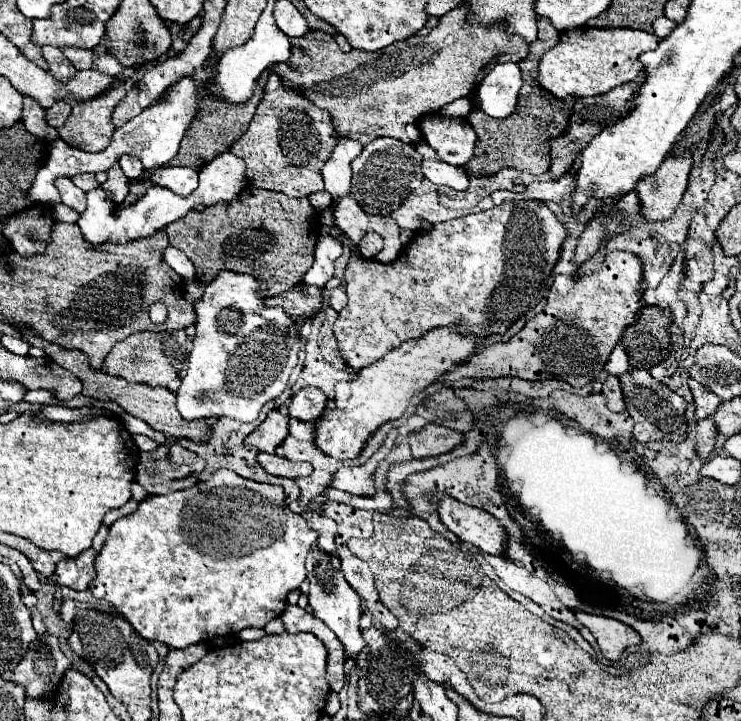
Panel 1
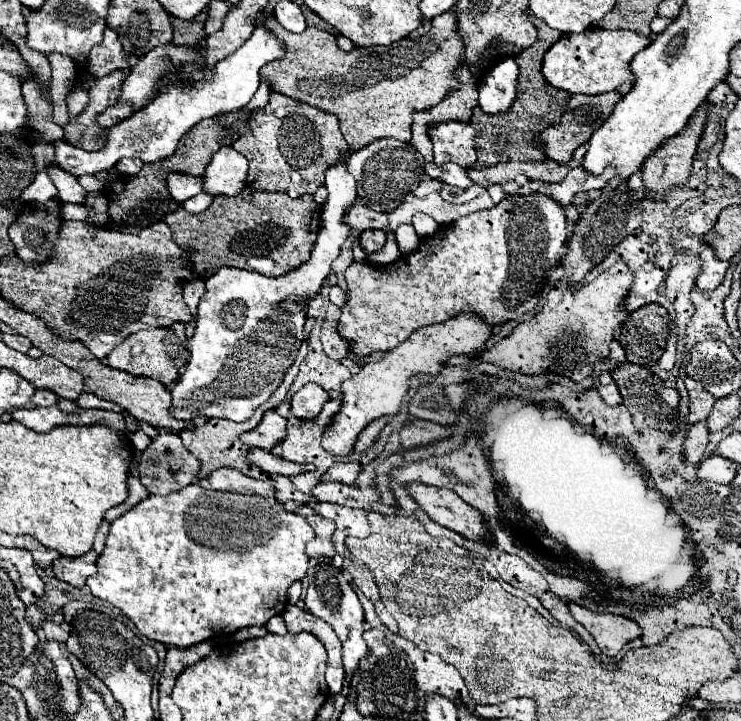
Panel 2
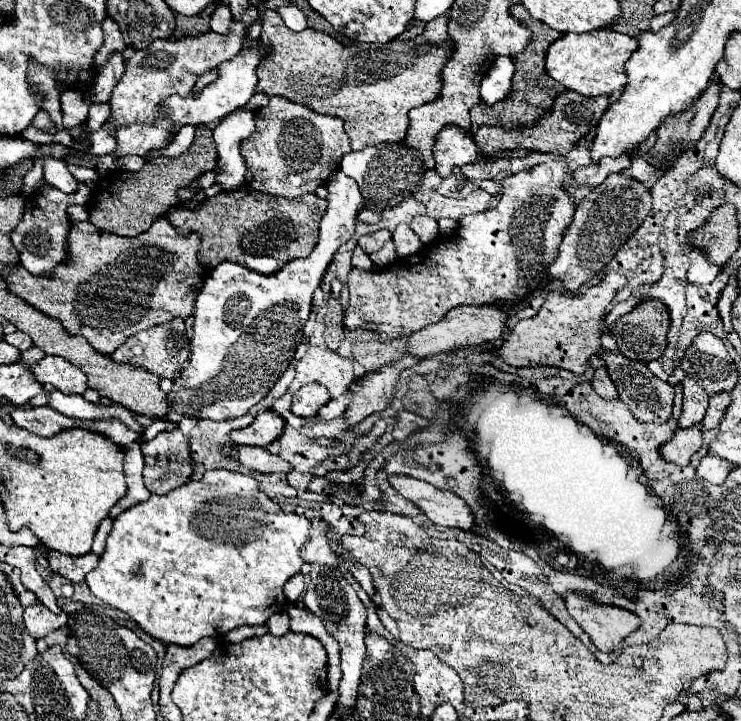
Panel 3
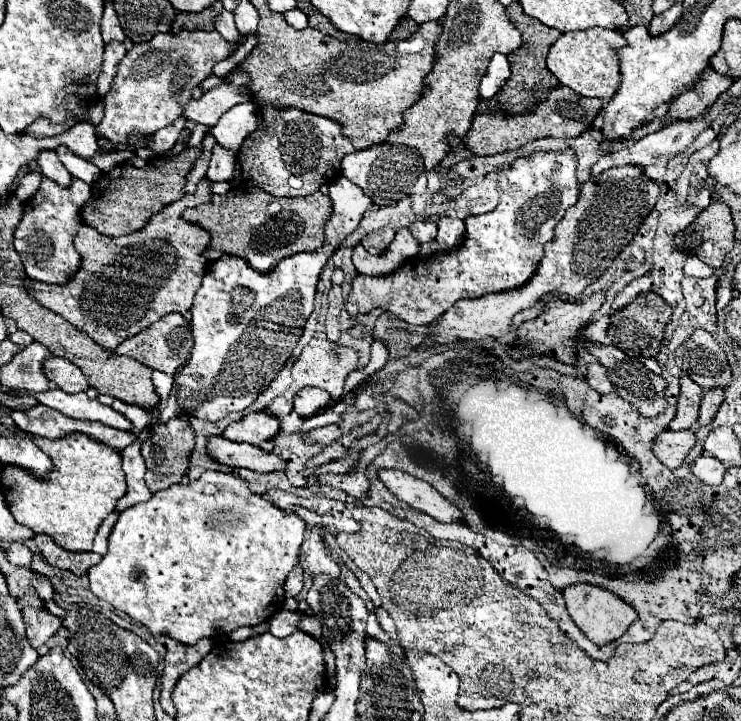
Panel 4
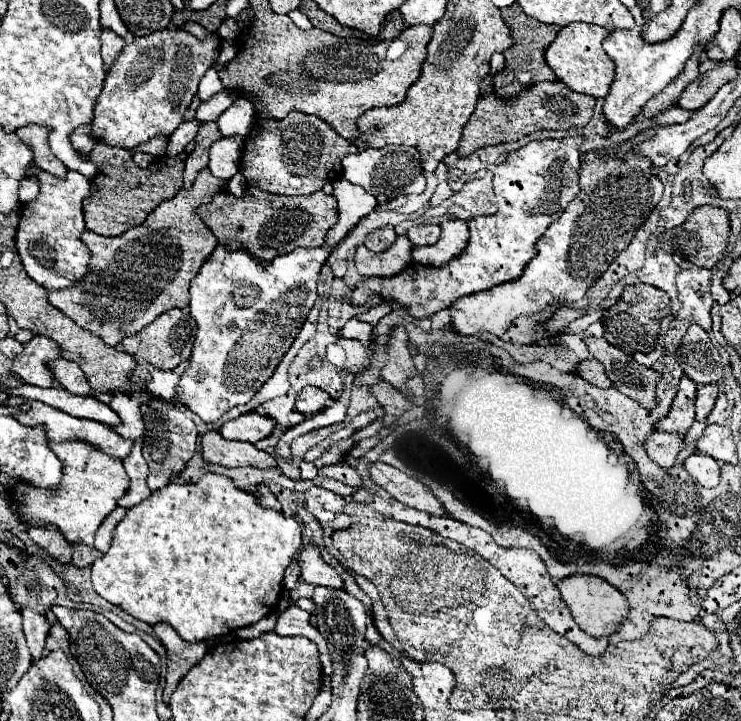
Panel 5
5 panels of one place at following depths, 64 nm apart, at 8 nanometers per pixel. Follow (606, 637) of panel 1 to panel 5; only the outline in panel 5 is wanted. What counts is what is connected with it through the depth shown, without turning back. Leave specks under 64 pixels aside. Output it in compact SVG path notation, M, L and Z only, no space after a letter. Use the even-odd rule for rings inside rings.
M572 574L570 578L566 576L558 582L558 590L560 590L566 606L570 608L574 620L580 624L582 630L586 630L592 636L612 634L628 612L624 594L620 590L616 590L616 586L612 586L610 582L606 582L604 578L598 578L598 576L590 576L590 574L578 574L578 576Z

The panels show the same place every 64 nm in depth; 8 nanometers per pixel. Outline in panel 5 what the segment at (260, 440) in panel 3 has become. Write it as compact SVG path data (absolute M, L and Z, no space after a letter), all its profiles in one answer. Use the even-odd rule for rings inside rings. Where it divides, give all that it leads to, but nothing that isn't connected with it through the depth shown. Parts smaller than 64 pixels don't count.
M256 412L242 414L230 422L226 422L220 428L220 434L228 440L244 440L244 442L258 442L266 436L270 436L274 430L274 422L266 416L260 416Z

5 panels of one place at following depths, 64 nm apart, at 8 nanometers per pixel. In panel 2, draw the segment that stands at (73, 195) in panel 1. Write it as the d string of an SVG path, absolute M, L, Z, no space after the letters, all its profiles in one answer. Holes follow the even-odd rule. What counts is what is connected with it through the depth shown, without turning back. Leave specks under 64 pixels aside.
M48 164L46 170L48 170L50 180L58 188L58 196L64 198L64 202L76 202L76 204L84 202L86 192L80 186L80 182L78 182L76 176L72 176L70 172L66 172L62 168L56 168L56 164Z

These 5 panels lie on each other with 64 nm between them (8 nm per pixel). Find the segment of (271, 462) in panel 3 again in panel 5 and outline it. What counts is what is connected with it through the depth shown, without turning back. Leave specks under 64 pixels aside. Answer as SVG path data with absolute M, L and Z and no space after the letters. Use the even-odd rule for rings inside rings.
M208 430L202 436L202 458L208 464L220 464L226 468L236 468L244 464L276 466L276 458L272 458L268 452L256 450L250 442L226 440L216 430Z

